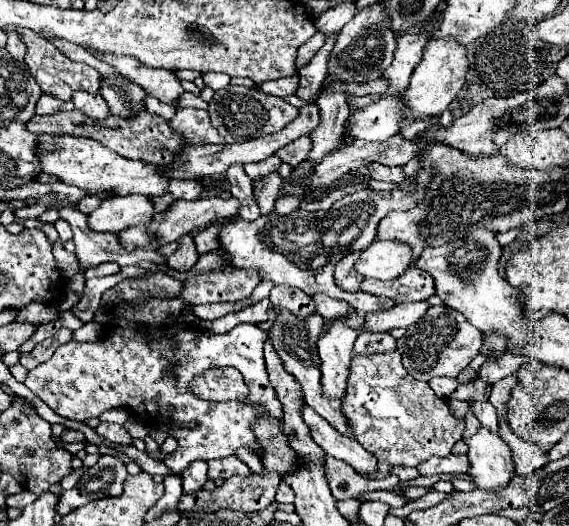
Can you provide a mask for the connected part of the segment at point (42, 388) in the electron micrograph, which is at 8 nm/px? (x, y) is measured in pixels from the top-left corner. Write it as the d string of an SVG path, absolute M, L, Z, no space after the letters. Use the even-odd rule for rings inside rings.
M127 302L111 308L103 336L95 342L67 342L59 346L51 360L29 370L25 386L57 414L71 420L85 422L105 410L125 408L125 404L143 420L159 420L169 428L169 436L179 442L179 448L163 460L175 474L181 474L197 460L231 456L243 446L261 458L263 446L253 432L253 422L283 418L283 404L279 404L267 380L267 370L263 368L265 332L255 324L239 324L225 334L209 334L199 326L189 326L179 330L173 338L155 338L153 332L163 328L129 320L125 318L127 310ZM227 366L243 370L243 378L249 386L245 402L199 400L199 396L191 392L193 380L203 376L205 370ZM249 372L253 372L253 380L247 376ZM255 406L261 406L263 412L257 412ZM193 420L201 426L191 432L181 426Z

